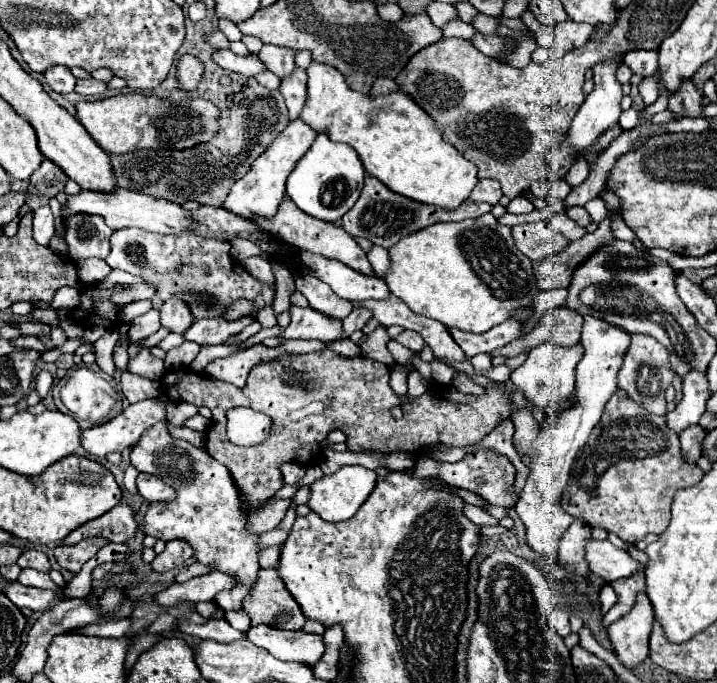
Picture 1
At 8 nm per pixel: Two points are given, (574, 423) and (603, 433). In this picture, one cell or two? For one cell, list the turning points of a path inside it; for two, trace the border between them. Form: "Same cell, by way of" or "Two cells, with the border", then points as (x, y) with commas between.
Two cells, with the border (561, 503), (561, 496), (569, 483), (576, 455), (582, 450), (582, 447), (586, 446), (591, 432), (601, 419), (606, 403), (615, 395), (619, 388)

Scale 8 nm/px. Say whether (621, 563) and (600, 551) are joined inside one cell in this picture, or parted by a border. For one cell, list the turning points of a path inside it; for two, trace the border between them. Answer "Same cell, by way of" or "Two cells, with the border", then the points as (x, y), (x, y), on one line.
Same cell, by way of (613, 555)

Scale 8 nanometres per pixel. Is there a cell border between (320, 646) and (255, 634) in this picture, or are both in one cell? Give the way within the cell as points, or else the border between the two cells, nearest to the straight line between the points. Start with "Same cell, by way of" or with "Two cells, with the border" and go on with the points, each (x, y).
Same cell, by way of (285, 646)

